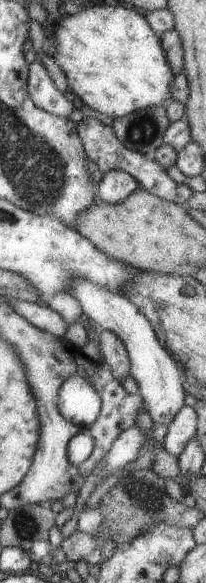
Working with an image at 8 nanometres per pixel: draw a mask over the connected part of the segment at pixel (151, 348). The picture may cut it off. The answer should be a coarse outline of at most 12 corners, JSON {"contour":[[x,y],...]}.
{"contour":[[74,279],[84,320],[126,349],[154,426],[184,406],[182,377],[126,297]]}

